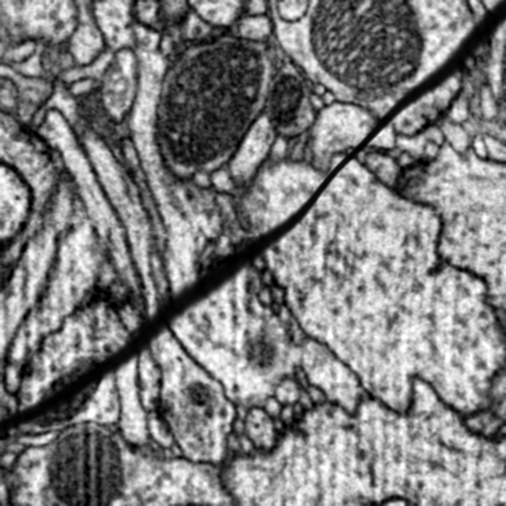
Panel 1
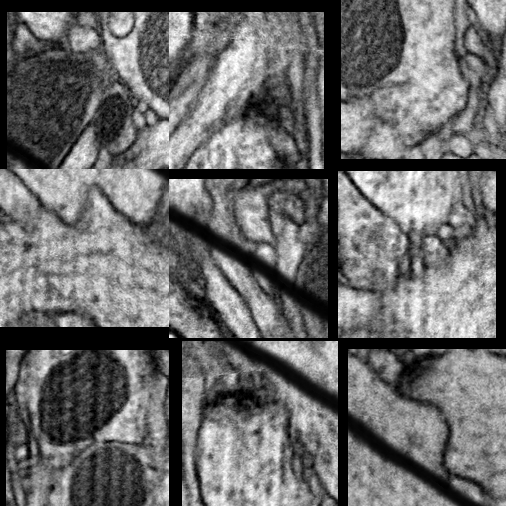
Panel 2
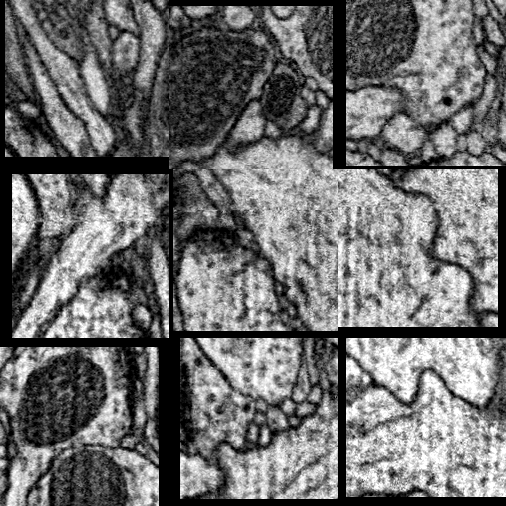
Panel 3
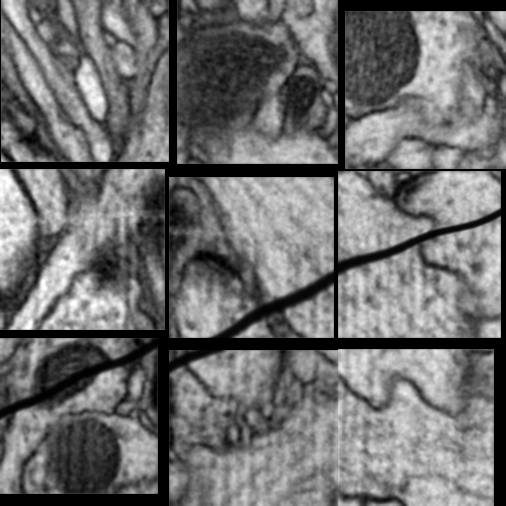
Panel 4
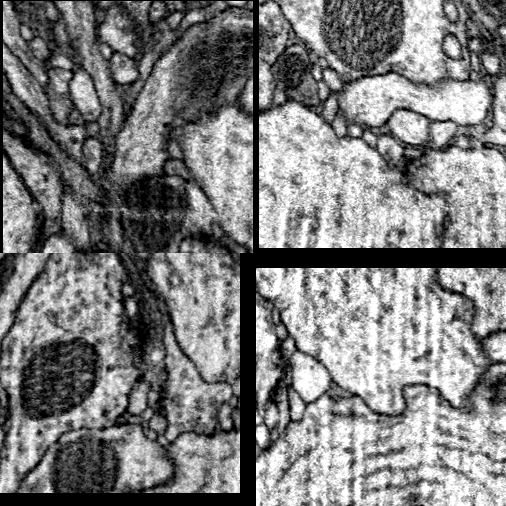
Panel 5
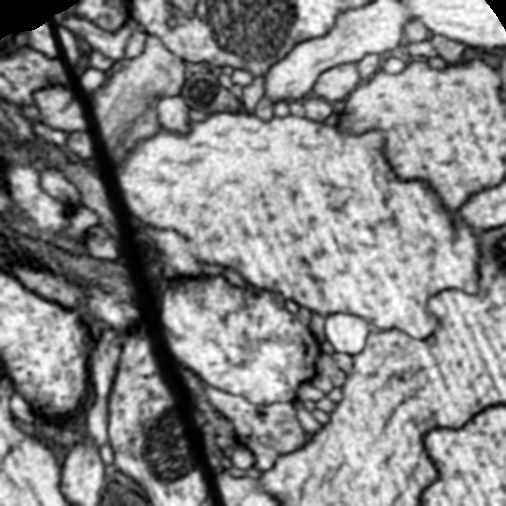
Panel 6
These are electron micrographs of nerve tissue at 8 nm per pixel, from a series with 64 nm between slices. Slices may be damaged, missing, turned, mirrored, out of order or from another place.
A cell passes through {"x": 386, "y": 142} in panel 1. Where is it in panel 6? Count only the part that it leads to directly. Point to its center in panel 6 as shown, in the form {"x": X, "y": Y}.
{"x": 334, "y": 84}

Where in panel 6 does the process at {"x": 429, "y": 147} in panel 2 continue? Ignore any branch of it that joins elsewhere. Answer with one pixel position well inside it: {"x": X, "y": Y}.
{"x": 367, "y": 65}

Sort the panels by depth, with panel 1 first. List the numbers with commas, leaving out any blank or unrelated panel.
1, 2, 3, 4, 5, 6

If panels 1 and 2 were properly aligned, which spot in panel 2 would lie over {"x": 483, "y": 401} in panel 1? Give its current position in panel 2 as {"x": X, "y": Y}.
{"x": 158, "y": 212}

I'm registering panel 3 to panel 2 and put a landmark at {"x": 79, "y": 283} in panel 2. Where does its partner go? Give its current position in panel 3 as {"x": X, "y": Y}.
{"x": 418, "y": 467}

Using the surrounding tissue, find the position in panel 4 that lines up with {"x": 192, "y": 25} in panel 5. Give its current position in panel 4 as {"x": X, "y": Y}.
{"x": 205, "y": 28}

